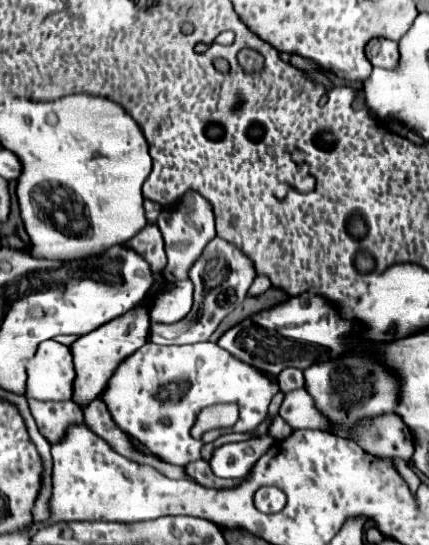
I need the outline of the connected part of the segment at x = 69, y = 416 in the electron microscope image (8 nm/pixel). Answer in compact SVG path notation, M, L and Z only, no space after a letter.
M29 400L31 414L39 426L39 432L47 436L49 444L55 444L63 438L65 428L75 422L83 424L83 410L67 400L67 402L41 402L41 400Z

